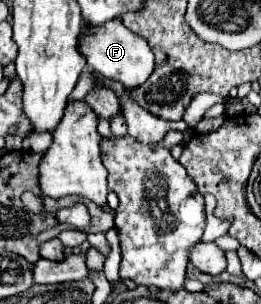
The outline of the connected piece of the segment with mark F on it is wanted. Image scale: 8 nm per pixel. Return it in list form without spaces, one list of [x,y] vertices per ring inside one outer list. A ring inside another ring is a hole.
[[[111,20],[99,28],[85,26],[85,36],[81,38],[79,48],[81,48],[81,54],[85,56],[87,64],[91,66],[91,70],[123,84],[127,90],[133,90],[139,84],[147,82],[153,72],[153,66],[155,66],[155,56],[153,56],[149,44],[141,36],[137,36],[129,28],[125,28],[121,20]]]

